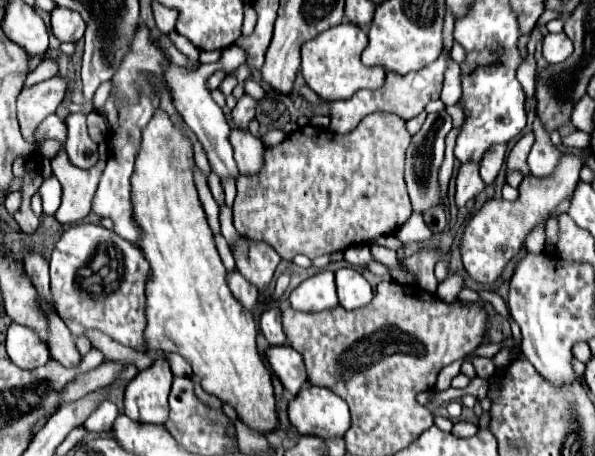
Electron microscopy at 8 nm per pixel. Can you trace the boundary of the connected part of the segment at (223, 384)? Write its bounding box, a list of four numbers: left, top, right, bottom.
[114,24,276,436]

